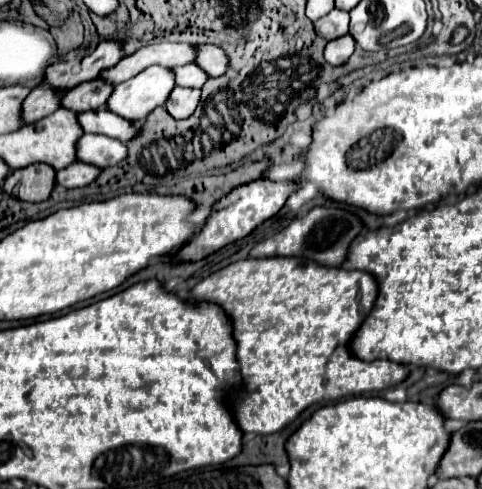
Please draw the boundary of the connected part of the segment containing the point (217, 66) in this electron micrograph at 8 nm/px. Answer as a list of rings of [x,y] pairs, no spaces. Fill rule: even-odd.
[[[196,44],[194,64],[200,66],[208,76],[220,76],[226,72],[226,54],[218,46]]]

